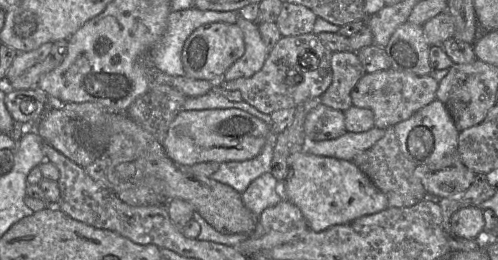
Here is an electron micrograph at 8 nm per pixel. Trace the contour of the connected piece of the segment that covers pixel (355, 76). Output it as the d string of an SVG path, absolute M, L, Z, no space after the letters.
M333 52L331 56L332 82L321 95L321 104L342 112L352 104L351 91L366 74L355 52Z

